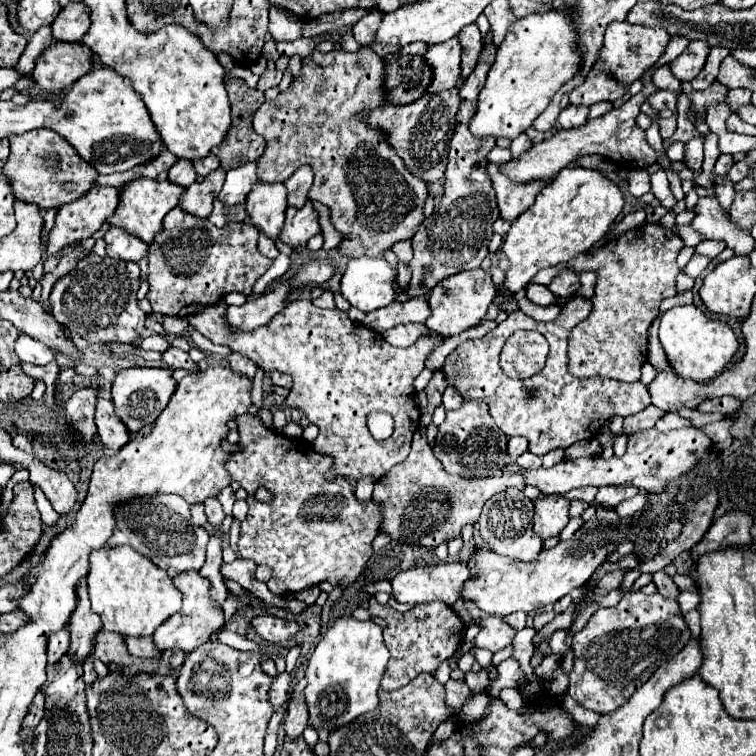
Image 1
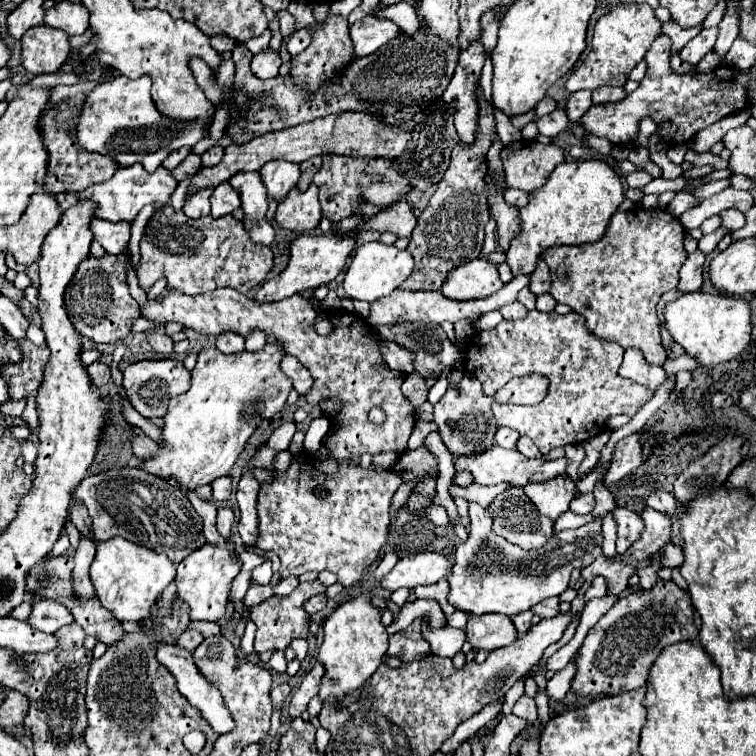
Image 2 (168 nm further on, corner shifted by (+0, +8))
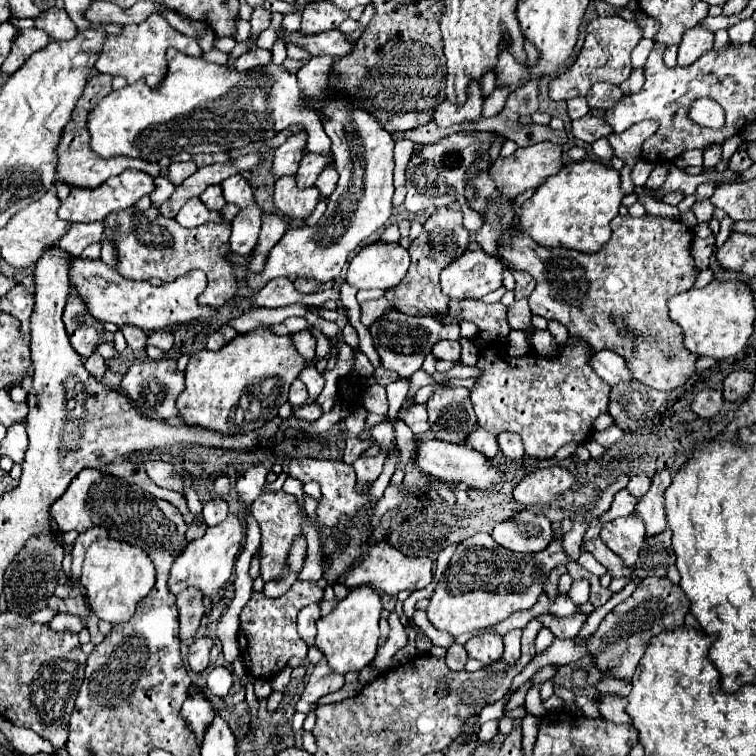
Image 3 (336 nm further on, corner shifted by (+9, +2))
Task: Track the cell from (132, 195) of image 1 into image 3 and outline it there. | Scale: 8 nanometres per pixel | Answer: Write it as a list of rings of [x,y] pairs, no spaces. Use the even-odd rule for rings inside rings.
[[[127,169],[117,177],[107,179],[103,185],[95,187],[95,189],[79,189],[79,187],[71,187],[69,197],[61,203],[59,207],[59,217],[71,223],[93,223],[93,221],[103,221],[109,213],[117,211],[117,209],[125,209],[131,207],[133,203],[137,203],[143,195],[149,195],[155,189],[153,185],[153,177],[143,173],[143,171],[135,171],[135,169]]]

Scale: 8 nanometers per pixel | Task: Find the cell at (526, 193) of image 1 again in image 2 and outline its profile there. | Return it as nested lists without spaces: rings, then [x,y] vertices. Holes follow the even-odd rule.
[[[516,141],[502,149],[500,159],[506,171],[506,187],[532,193],[540,189],[550,173],[564,161],[558,145],[542,145],[538,141]]]

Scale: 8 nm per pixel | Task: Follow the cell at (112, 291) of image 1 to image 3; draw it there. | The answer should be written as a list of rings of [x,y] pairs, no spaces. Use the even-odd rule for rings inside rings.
[[[71,293],[67,297],[63,323],[65,323],[73,349],[81,357],[89,357],[95,351],[95,347],[105,341],[103,337],[107,331],[101,327],[101,323],[97,319],[93,319],[89,313],[85,313],[83,301],[75,293]]]

